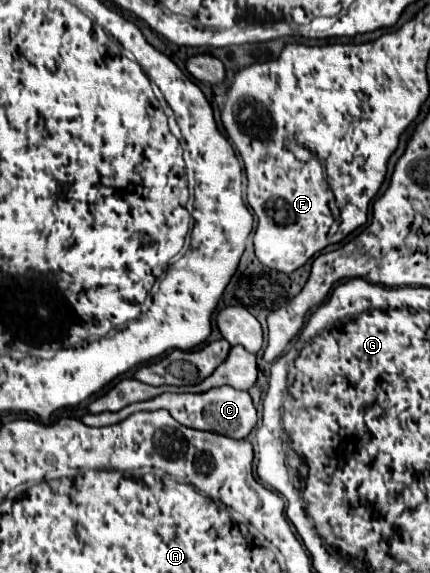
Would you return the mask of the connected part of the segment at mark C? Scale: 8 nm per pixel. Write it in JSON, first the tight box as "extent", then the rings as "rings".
{"extent":[82,386,258,440],"rings":[[[222,386],[222,388],[212,388],[204,394],[162,394],[162,396],[156,396],[152,400],[144,400],[144,402],[134,402],[130,406],[126,406],[124,410],[120,412],[102,412],[102,414],[86,414],[82,416],[82,422],[88,424],[88,426],[110,426],[110,424],[118,424],[120,420],[128,418],[130,414],[138,412],[138,410],[168,410],[170,416],[174,420],[178,420],[180,424],[184,426],[190,426],[190,428],[198,428],[198,430],[210,430],[210,432],[216,432],[216,434],[222,434],[222,436],[228,436],[228,438],[234,438],[234,440],[242,440],[246,438],[252,428],[256,426],[258,422],[258,412],[254,408],[254,402],[250,398],[248,392],[242,392],[242,390],[236,390],[236,388],[228,388],[228,386]]]}

